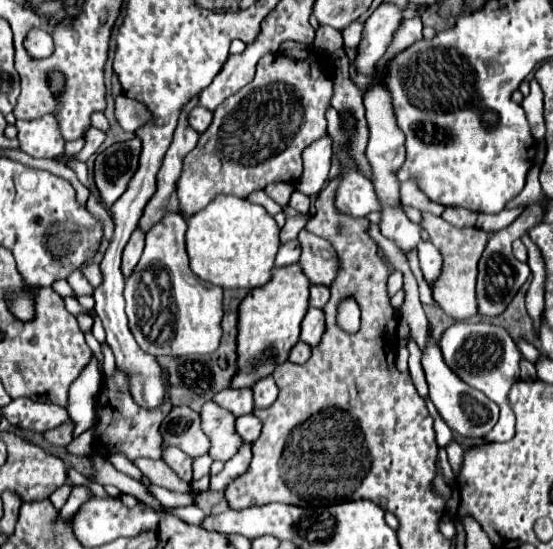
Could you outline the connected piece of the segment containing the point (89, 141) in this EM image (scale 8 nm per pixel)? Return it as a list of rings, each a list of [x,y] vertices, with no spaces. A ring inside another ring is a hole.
[[[91,127],[89,131],[87,131],[87,135],[85,135],[85,149],[81,149],[79,153],[75,153],[75,155],[69,155],[69,159],[75,159],[75,161],[87,161],[97,149],[99,149],[99,145],[105,141],[105,133],[103,131],[99,131],[99,129],[95,129],[95,127]]]

